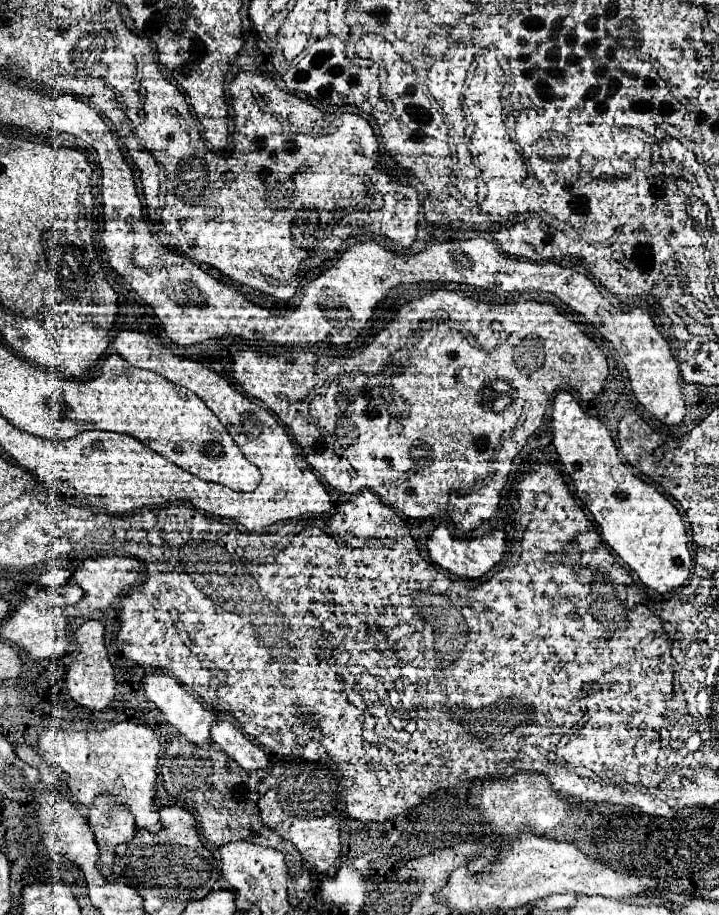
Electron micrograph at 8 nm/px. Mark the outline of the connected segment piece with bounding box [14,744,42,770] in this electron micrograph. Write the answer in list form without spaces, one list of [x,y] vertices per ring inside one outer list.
[[[18,744],[16,748],[16,754],[24,760],[24,762],[28,762],[30,766],[36,766],[38,770],[42,768],[42,762],[40,762],[40,756],[38,756],[38,752],[34,750],[34,748],[30,748],[30,746],[26,746],[26,744]]]

